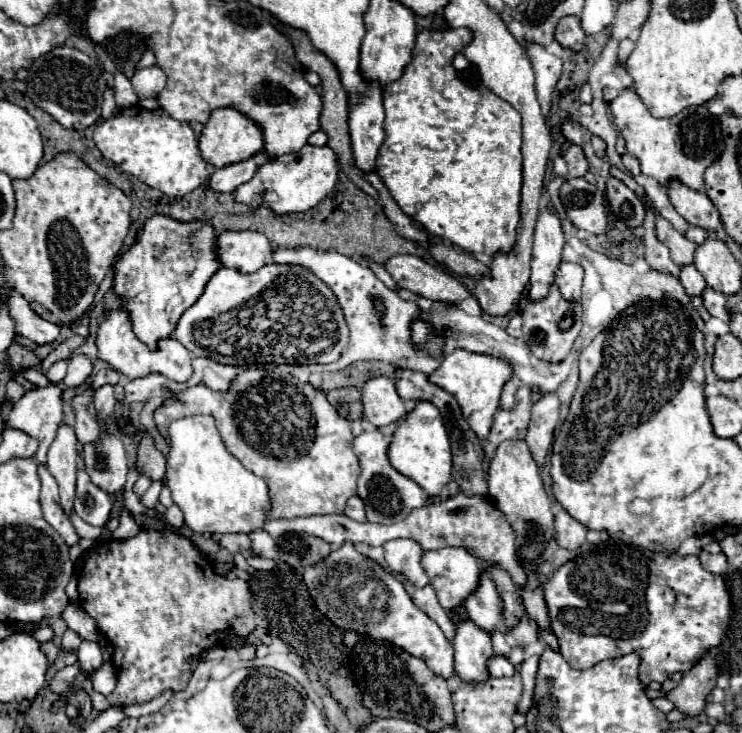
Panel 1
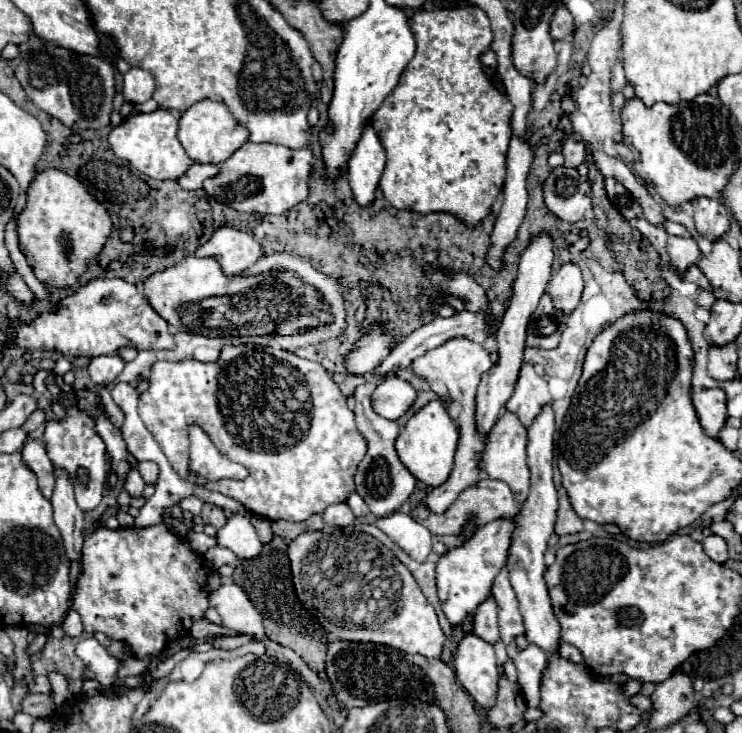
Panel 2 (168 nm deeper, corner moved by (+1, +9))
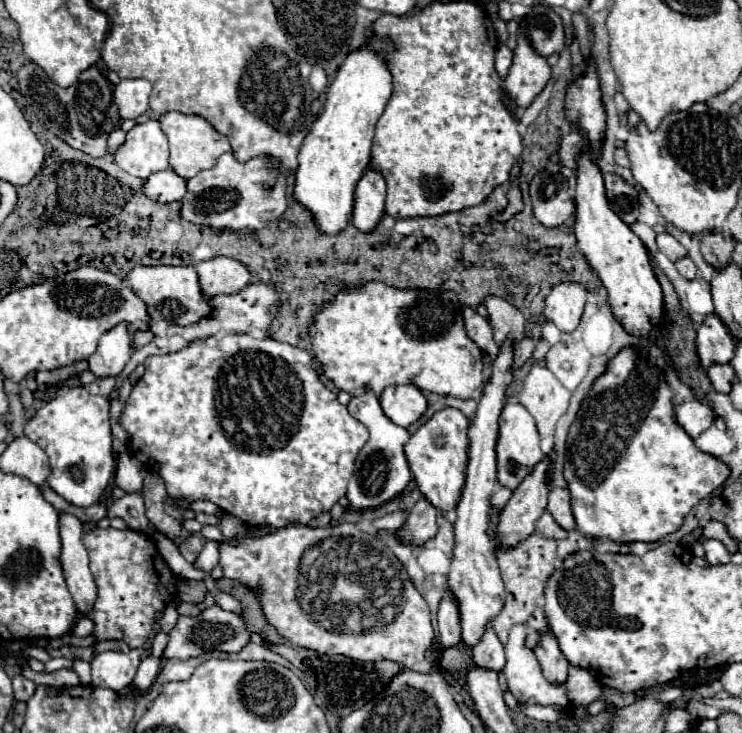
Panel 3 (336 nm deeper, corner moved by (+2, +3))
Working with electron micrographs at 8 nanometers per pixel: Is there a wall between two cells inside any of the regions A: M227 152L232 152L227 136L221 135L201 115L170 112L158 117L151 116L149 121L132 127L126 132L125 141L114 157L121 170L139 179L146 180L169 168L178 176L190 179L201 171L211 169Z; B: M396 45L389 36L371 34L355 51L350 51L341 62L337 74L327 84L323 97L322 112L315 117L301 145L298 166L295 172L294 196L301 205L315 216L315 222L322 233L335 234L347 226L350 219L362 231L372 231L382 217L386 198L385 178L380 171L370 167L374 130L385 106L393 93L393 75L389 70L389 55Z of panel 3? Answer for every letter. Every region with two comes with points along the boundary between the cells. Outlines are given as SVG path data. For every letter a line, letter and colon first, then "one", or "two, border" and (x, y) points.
A: two, border (157, 117), (168, 142), (168, 162), (170, 167)
B: two, border (369, 166), (354, 186), (351, 218)

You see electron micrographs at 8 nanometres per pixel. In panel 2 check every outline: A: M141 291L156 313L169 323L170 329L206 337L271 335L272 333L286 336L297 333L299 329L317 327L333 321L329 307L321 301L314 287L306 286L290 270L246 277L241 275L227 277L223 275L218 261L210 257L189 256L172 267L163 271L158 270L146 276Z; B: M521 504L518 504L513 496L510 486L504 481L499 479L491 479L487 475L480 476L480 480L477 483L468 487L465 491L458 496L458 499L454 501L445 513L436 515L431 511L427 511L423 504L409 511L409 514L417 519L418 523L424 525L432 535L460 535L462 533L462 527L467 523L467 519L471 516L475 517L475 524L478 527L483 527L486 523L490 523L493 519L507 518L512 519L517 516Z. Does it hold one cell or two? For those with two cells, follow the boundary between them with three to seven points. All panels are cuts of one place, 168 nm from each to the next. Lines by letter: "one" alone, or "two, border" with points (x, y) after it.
A: one
B: one

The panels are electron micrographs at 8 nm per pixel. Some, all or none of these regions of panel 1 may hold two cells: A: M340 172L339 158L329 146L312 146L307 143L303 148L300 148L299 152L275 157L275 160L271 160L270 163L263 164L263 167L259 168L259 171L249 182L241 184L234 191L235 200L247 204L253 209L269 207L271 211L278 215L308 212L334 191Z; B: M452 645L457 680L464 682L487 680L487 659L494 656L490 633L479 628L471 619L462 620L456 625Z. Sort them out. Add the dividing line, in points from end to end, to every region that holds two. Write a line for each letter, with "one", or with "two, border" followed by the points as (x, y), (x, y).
A: one
B: one

